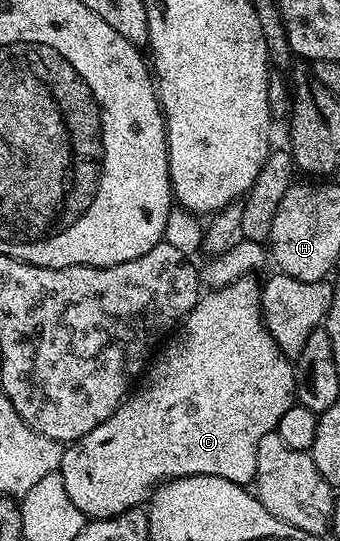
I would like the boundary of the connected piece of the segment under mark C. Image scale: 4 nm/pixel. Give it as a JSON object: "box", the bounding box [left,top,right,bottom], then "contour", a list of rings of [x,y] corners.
{"box":[60,276,296,519],"contour":[[[243,276],[224,287],[203,293],[192,308],[192,312],[177,327],[176,333],[161,347],[161,350],[157,357],[149,363],[148,369],[141,379],[142,387],[140,387],[140,382],[133,393],[122,399],[116,412],[112,412],[112,416],[108,416],[108,420],[104,420],[104,424],[96,424],[96,428],[92,428],[92,432],[88,432],[77,442],[69,443],[62,451],[60,473],[64,480],[64,492],[68,492],[72,504],[76,504],[76,508],[80,508],[80,512],[86,515],[87,519],[111,518],[117,514],[123,514],[126,510],[135,509],[139,505],[138,498],[149,499],[157,487],[169,482],[172,478],[220,476],[224,480],[232,480],[237,486],[253,483],[256,476],[256,452],[260,448],[260,440],[264,440],[264,436],[275,433],[280,424],[280,416],[284,416],[284,412],[288,412],[288,408],[292,408],[296,404],[294,362],[282,355],[276,340],[272,340],[272,336],[264,324],[260,282],[259,279],[254,279],[254,276]]]}

